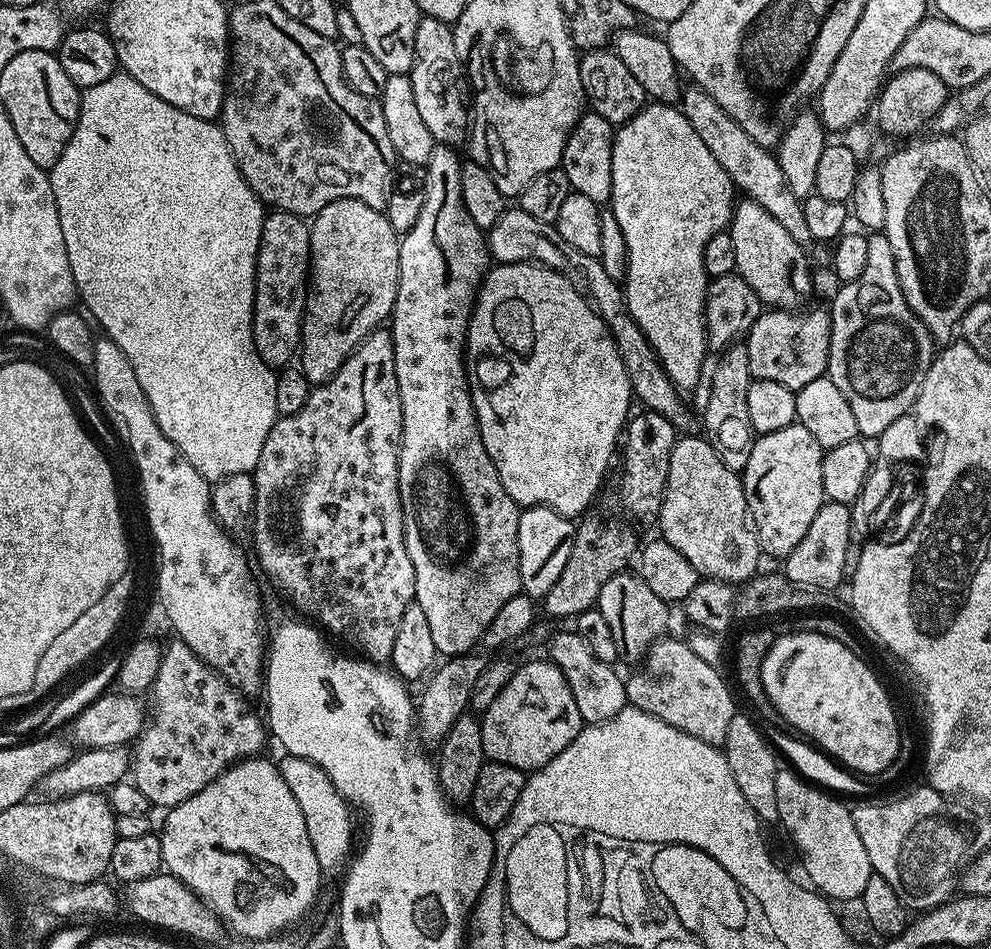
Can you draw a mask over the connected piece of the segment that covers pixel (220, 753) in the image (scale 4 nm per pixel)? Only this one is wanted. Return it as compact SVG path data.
M172 638L168 645L163 645L158 674L150 689L151 696L152 704L150 700L144 729L136 737L130 752L131 783L146 794L149 805L156 807L157 804L161 810L178 806L186 802L186 798L194 798L198 790L210 786L210 782L214 782L214 778L221 776L232 764L265 751L265 721L252 713L248 705L251 703L241 693L179 638Z

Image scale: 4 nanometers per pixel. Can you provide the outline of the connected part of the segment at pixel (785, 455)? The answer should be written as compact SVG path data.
M795 423L782 426L782 430L760 436L750 450L750 462L746 462L742 479L744 493L748 503L748 515L754 525L754 531L760 541L761 553L780 552L787 554L792 545L797 544L802 534L806 534L808 522L814 518L817 507L825 503L822 486L822 458L825 449L817 448L814 437L808 433L806 426Z

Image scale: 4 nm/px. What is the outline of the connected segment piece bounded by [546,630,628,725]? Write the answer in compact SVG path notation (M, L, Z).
M575 630L553 631L546 647L548 647L547 659L556 664L558 670L562 670L562 674L570 686L570 694L574 694L578 714L585 725L606 722L610 718L614 718L614 714L621 712L628 704L628 695L624 689L625 677L619 676L613 665L594 658L594 652L590 650L590 646L586 646L586 642L582 642L582 638Z

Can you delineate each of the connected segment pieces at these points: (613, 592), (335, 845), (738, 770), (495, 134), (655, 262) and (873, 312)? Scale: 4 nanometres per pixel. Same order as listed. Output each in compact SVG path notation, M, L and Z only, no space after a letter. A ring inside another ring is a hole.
M625 570L619 572L602 590L596 599L596 607L600 613L606 617L606 623L610 625L610 630L614 634L614 642L618 642L618 650L621 657L626 661L636 660L643 661L644 655L647 654L648 648L654 641L661 639L668 628L668 608L669 605L646 582L639 574L633 574Z
M285 755L284 761L279 761L278 767L282 778L286 778L286 786L290 786L290 794L298 801L302 809L302 818L306 818L306 834L310 834L310 846L314 846L314 858L318 858L321 873L332 872L340 863L343 865L349 857L352 846L352 816L353 809L334 790L334 782L314 762L306 758Z
M737 712L730 720L730 727L724 739L722 750L730 764L738 788L745 795L746 802L754 810L759 819L768 825L777 825L780 822L778 803L776 801L775 783L777 772L780 769L775 747L769 742L759 725L744 712ZM750 718L750 719L749 719Z
M532 76L532 98L512 98L496 84L488 84L488 88L478 89L470 100L471 159L488 171L490 178L494 178L494 186L498 186L504 197L519 197L520 191L534 178L538 178L538 174L546 174L546 170L560 167L562 150L585 104L580 76Z
M663 102L645 103L638 114L615 129L610 209L626 242L628 261L622 279L624 306L649 340L670 382L684 394L699 386L700 375L704 372L704 356L709 355L708 332L704 329L708 280L702 266L702 250L714 234L731 225L732 209L737 203L738 189L730 174L718 166L718 158L710 154L679 107Z
M883 231L874 232L868 236L866 266L863 268L862 274L858 274L856 280L841 283L839 287L840 289L837 290L836 297L833 298L832 304L830 303L832 329L830 330L830 350L828 351L828 370L826 374L832 379L834 386L838 386L838 390L842 390L846 402L850 402L850 411L852 411L854 418L858 422L860 436L864 438L869 438L868 436L879 438L891 424L898 422L898 418L902 418L912 411L912 403L918 398L922 382L926 378L926 374L930 370L934 359L934 341L931 334L928 333L928 327L920 321L918 314L914 314L914 310L910 310L910 306L902 294L902 286L898 282L898 270L894 266L894 250L890 250L890 242Z

